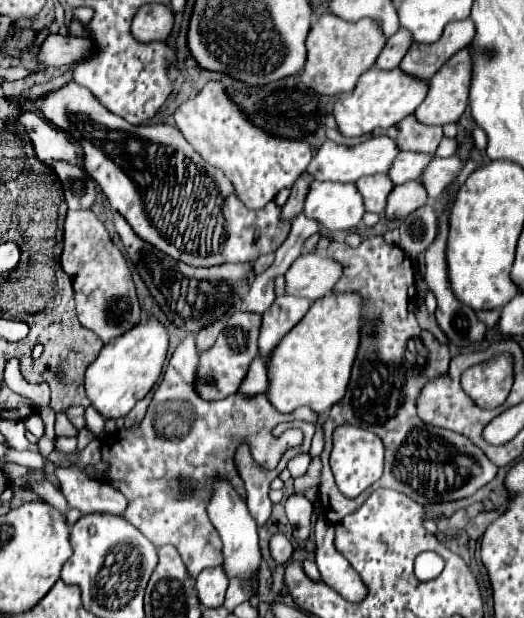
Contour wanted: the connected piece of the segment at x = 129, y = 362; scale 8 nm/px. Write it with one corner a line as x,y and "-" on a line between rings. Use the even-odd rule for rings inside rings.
156,317
140,321
128,333
112,339
102,347
96,361
86,369
86,395
92,405
106,417
126,417
132,407
148,395
162,373
168,351
168,329

